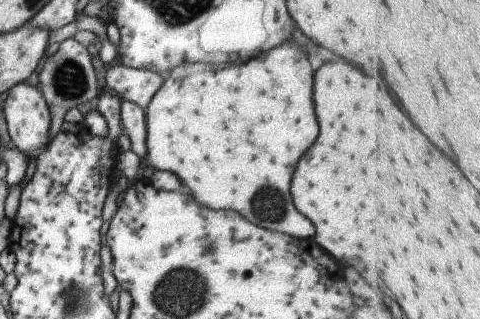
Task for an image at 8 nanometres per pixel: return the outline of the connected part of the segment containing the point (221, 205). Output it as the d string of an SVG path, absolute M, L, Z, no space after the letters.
M284 43L244 65L178 65L170 69L170 77L164 79L145 114L146 157L142 165L172 171L206 209L234 211L258 227L296 239L313 237L312 223L296 209L290 197L290 181L298 159L314 145L320 131L312 103L312 67L298 45Z

